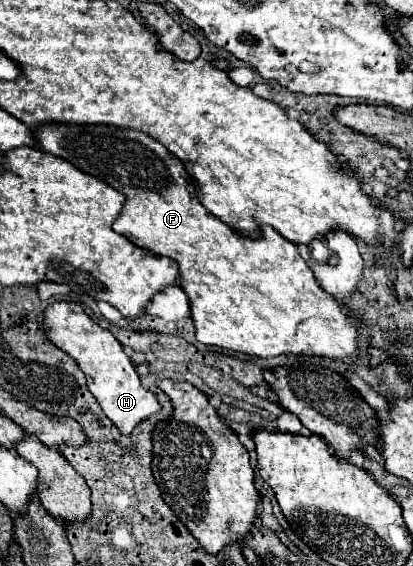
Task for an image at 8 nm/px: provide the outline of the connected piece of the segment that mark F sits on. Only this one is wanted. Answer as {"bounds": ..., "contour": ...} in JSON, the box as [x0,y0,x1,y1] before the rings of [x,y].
{"bounds":[33,124,359,362],"contour":[[[45,124],[35,128],[33,134],[41,140],[39,150],[69,160],[79,170],[95,178],[103,178],[103,182],[125,194],[127,200],[113,224],[113,230],[157,256],[169,256],[179,262],[181,288],[189,296],[195,336],[201,344],[235,350],[253,358],[275,358],[281,354],[305,352],[333,362],[353,362],[357,358],[359,316],[349,308],[345,310],[345,306],[341,306],[317,284],[309,264],[297,252],[297,246],[279,236],[273,228],[265,228],[263,236],[257,240],[233,232],[199,202],[197,188],[187,174],[185,164],[165,150],[165,146],[153,142],[151,136],[113,126],[65,124]]]}

